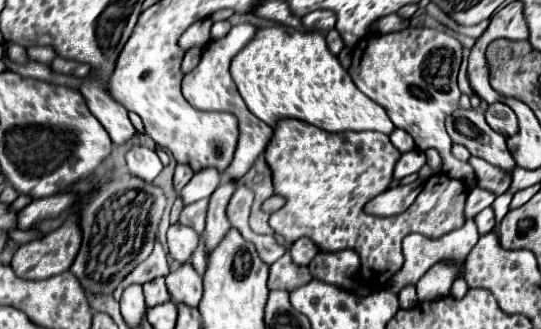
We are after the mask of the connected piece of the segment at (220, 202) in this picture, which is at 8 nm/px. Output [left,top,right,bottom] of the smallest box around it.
[204,181,238,257]

